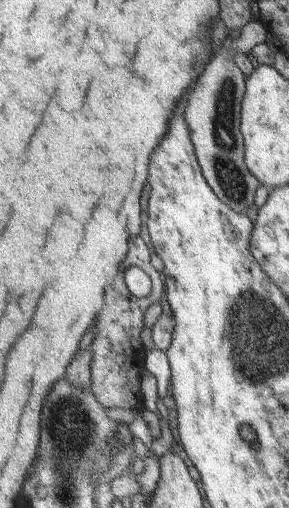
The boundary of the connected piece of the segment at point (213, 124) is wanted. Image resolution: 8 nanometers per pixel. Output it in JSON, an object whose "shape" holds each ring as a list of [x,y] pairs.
{"shape":[[[252,19],[241,27],[239,38],[226,38],[223,41],[221,48],[212,55],[212,63],[206,64],[206,71],[202,73],[198,87],[192,89],[184,117],[204,181],[220,202],[239,214],[245,214],[246,209],[253,205],[254,191],[259,183],[250,175],[243,162],[239,109],[245,92],[245,78],[242,77],[242,72],[232,65],[232,59],[237,53],[247,54],[254,45],[265,43],[266,32],[260,21]]]}

